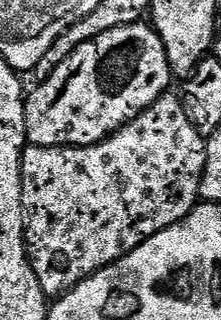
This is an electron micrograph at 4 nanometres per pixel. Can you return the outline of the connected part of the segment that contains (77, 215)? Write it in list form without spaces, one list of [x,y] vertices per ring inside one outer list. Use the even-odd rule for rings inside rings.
[[[166,93],[153,107],[148,107],[139,117],[135,117],[125,127],[120,127],[115,134],[96,143],[93,147],[35,147],[26,146],[21,158],[21,196],[25,210],[25,237],[29,245],[29,259],[33,263],[39,283],[45,290],[46,296],[60,297],[66,295],[72,287],[78,287],[87,277],[97,271],[116,263],[122,255],[129,255],[143,241],[150,239],[155,233],[175,225],[180,219],[185,219],[198,206],[201,194],[201,178],[205,168],[205,140],[191,125],[180,98],[176,94]]]

